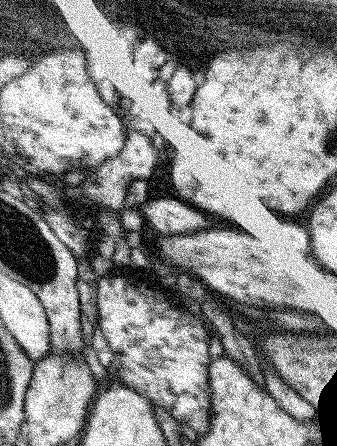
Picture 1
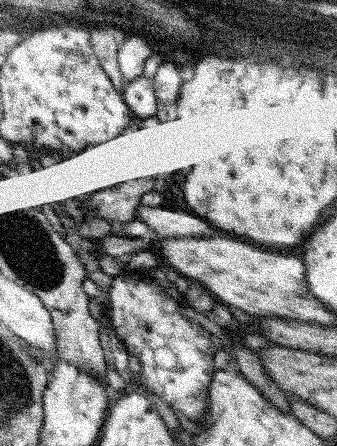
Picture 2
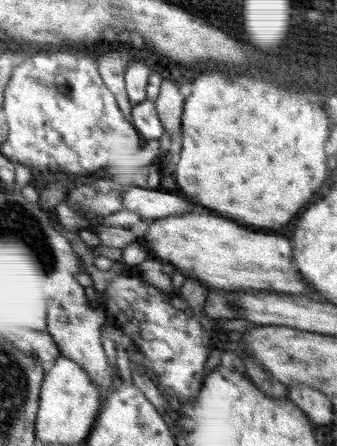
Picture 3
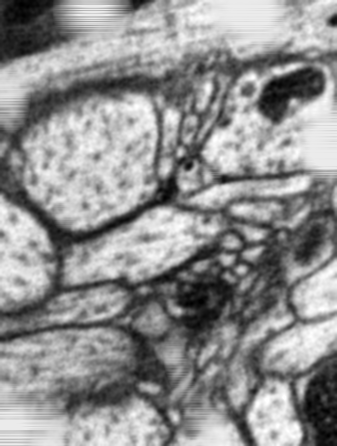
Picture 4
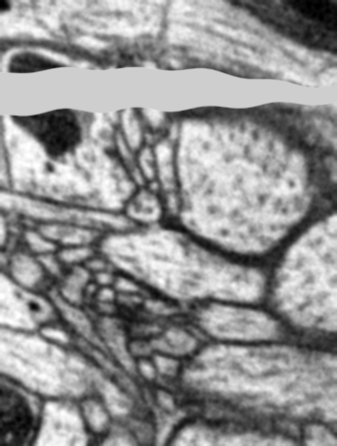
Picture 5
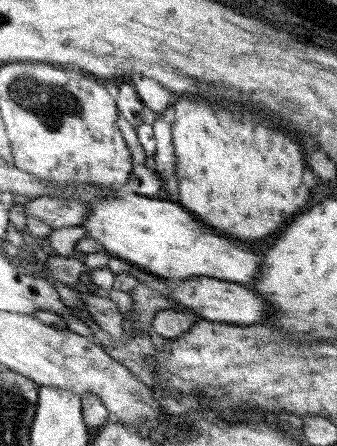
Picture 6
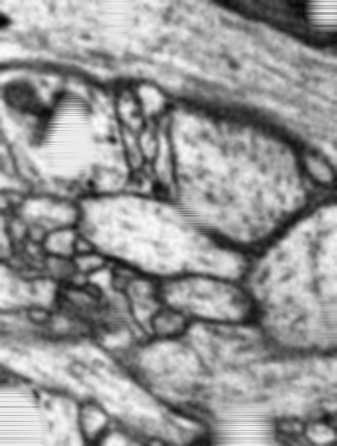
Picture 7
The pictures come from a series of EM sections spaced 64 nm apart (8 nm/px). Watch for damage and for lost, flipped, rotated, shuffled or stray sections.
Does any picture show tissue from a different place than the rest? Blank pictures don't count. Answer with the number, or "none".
none

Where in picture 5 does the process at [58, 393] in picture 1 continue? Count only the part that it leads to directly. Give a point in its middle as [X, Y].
[63, 443]

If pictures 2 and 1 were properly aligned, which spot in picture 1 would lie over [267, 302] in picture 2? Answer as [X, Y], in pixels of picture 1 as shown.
[254, 288]

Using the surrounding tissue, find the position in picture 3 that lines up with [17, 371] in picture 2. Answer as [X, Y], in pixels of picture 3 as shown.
[14, 361]

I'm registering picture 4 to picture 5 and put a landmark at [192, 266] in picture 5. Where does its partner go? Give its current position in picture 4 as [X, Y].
[144, 241]

